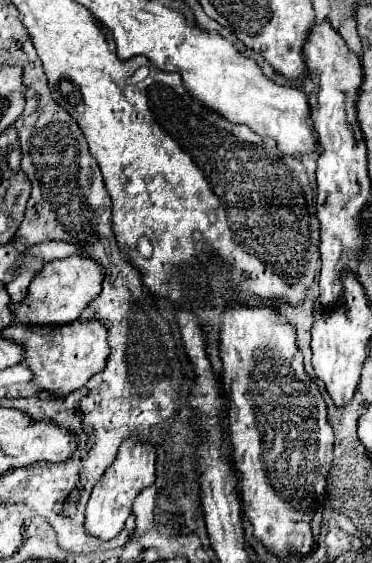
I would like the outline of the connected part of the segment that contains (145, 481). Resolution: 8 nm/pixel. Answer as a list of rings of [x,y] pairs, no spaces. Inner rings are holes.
[[[128,438],[120,444],[114,462],[106,468],[104,476],[96,482],[88,506],[86,506],[86,530],[102,540],[112,540],[122,528],[132,512],[134,498],[154,484],[156,480],[156,448],[150,442],[138,438]]]

